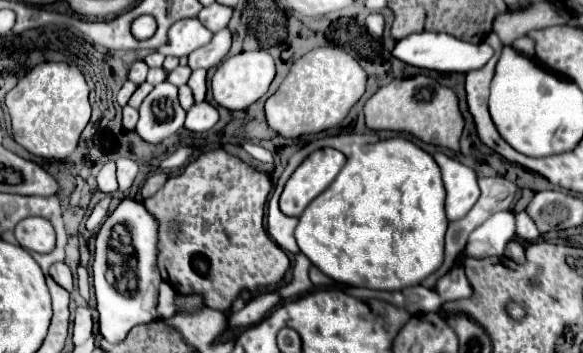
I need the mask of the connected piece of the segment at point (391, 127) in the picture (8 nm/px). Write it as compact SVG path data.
M427 75L395 79L389 85L379 87L379 91L365 103L363 111L365 111L365 123L373 131L387 129L387 131L411 133L425 143L459 151L459 139L465 127L463 115L459 111L459 99L449 87L439 85L435 79Z

